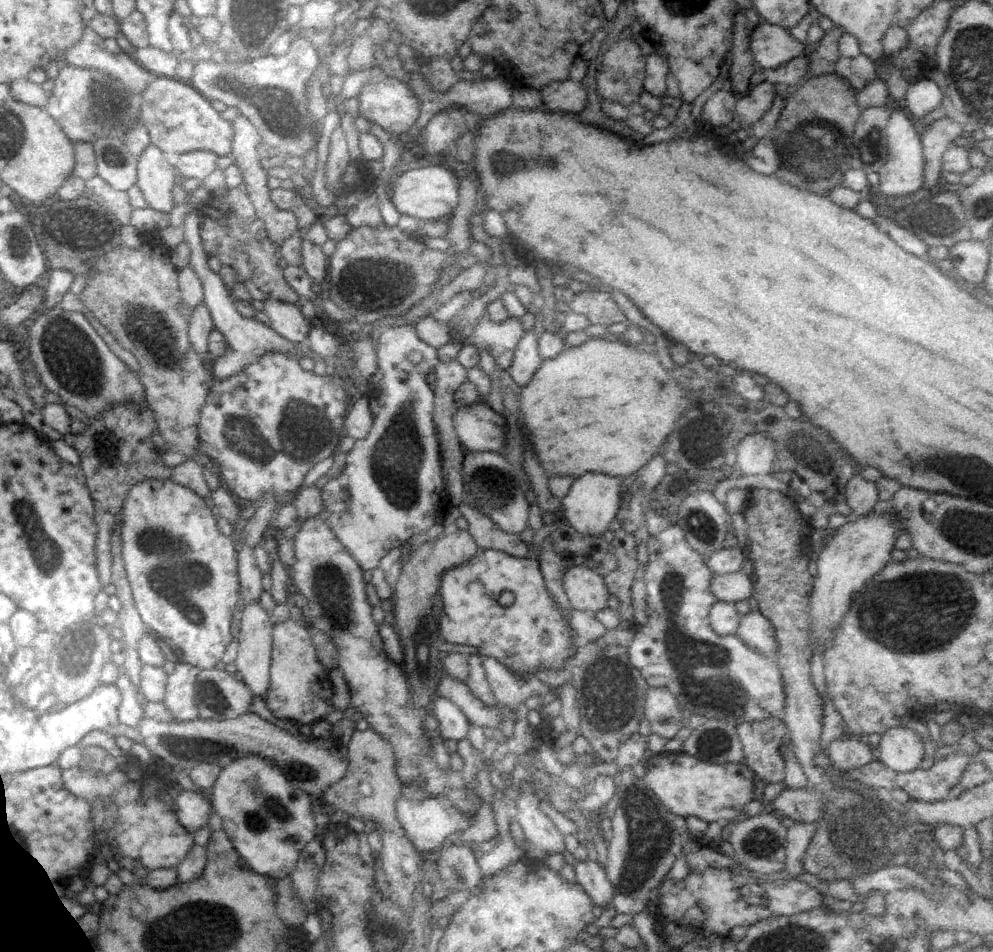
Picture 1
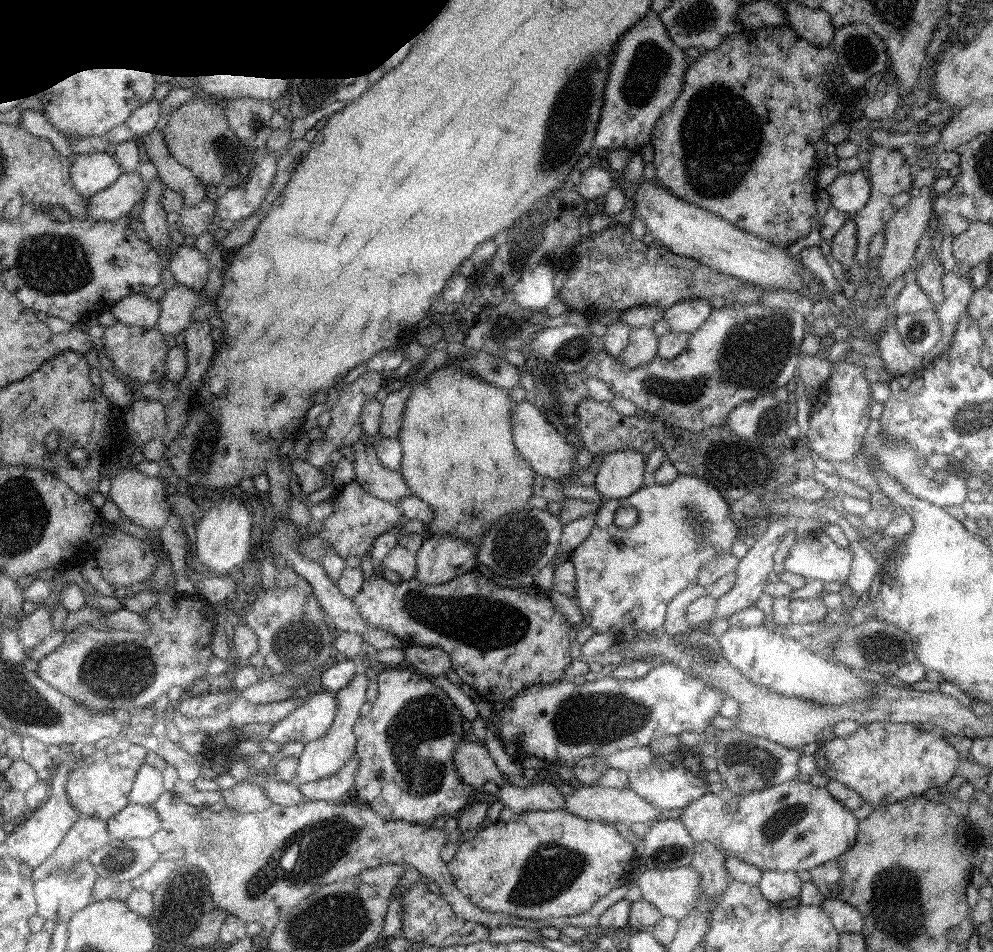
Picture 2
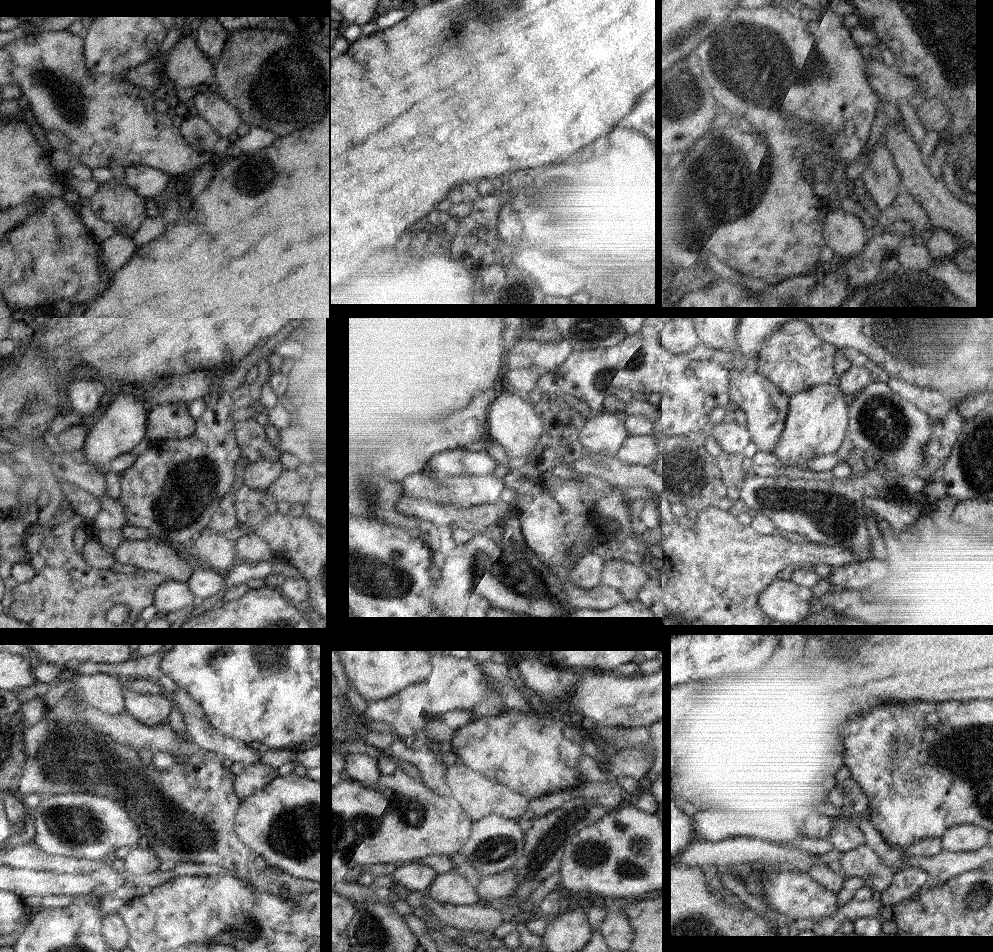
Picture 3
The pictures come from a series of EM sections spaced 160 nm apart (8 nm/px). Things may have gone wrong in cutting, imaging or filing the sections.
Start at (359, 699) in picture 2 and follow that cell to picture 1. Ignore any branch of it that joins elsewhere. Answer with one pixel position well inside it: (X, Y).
(247, 340)

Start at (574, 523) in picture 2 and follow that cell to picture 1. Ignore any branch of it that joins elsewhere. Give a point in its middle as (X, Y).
(485, 534)

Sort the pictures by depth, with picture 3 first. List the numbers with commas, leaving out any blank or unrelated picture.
3, 1, 2

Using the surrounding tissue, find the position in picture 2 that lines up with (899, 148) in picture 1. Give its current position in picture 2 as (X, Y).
(256, 83)

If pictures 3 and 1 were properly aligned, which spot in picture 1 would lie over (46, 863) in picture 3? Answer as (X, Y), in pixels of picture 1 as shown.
(13, 337)

